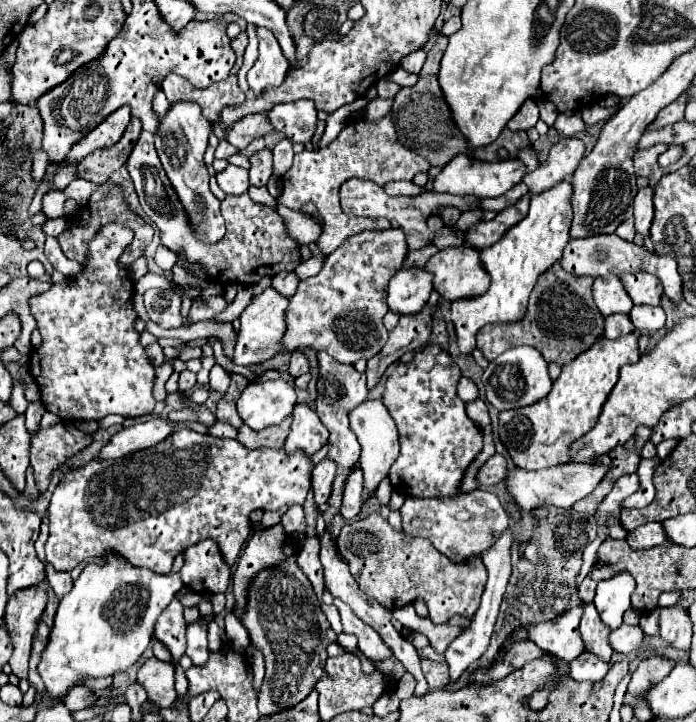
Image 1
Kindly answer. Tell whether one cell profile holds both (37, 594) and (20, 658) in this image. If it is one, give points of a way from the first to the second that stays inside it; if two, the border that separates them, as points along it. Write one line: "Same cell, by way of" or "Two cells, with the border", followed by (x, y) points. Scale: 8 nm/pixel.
Same cell, by way of (23, 624)

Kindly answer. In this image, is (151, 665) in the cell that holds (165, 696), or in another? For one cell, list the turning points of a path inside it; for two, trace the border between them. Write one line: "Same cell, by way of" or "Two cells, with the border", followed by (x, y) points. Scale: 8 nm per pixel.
Same cell, by way of (153, 681)

